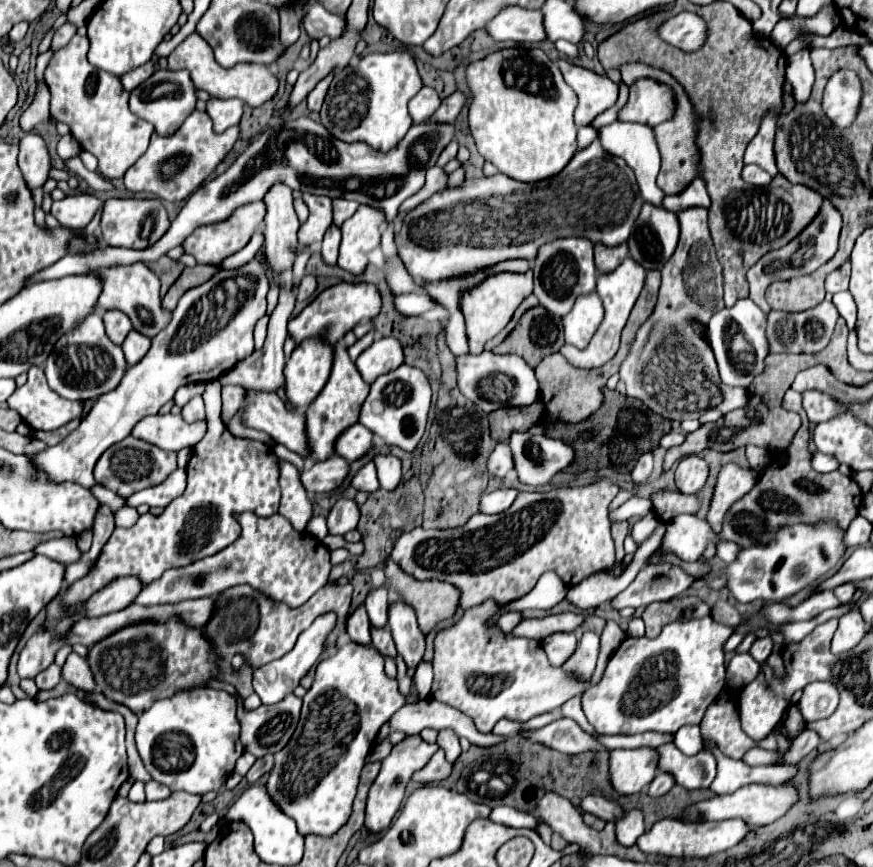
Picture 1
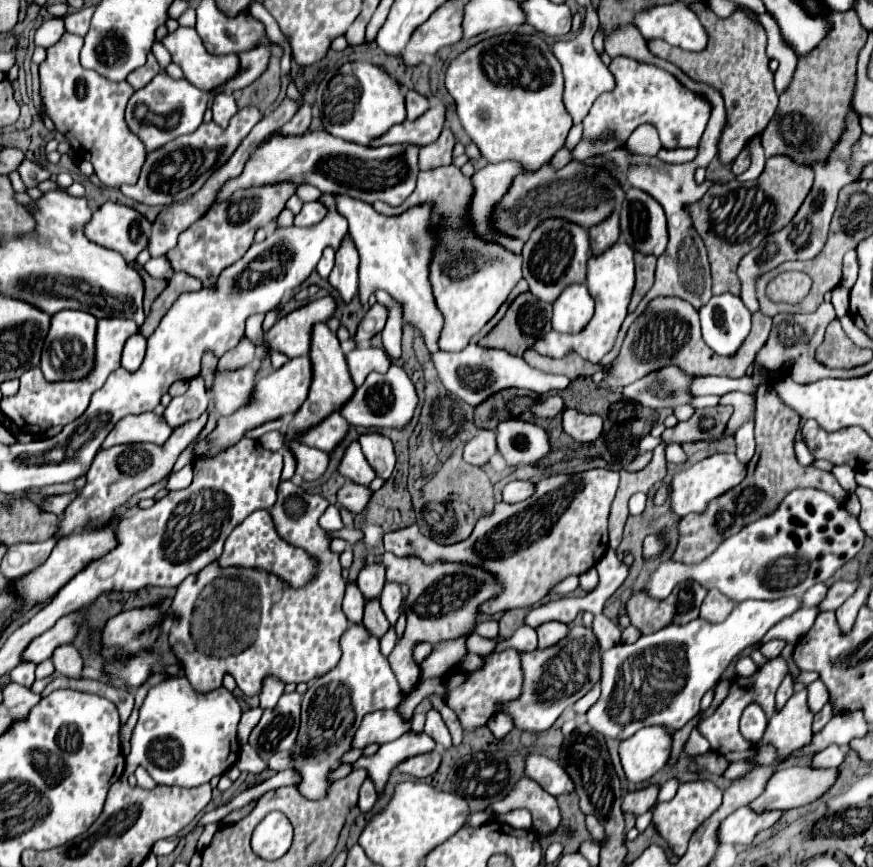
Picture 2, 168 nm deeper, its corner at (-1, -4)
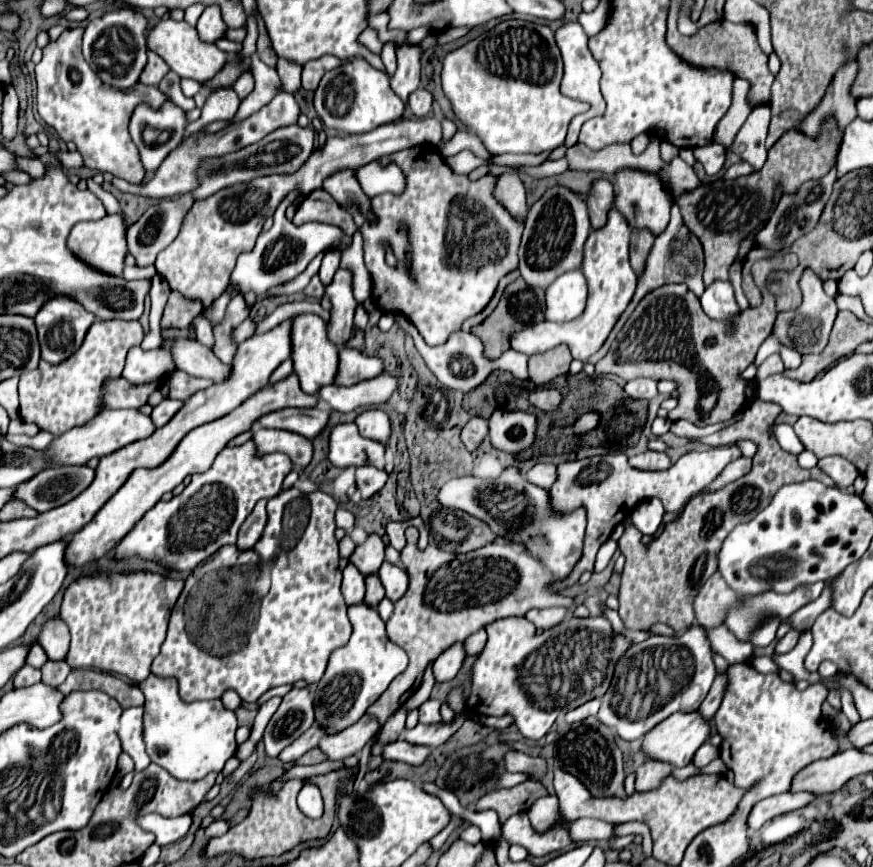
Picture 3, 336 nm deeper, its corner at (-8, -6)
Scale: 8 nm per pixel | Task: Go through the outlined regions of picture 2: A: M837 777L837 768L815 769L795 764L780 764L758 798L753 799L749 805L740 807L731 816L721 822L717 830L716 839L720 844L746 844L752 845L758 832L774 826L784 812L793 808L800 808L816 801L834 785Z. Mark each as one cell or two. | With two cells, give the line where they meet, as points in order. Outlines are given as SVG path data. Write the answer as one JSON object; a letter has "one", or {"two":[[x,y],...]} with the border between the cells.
{"A":{"two":[[749,805],[752,810],[757,812],[761,810],[781,810],[783,812]]}}

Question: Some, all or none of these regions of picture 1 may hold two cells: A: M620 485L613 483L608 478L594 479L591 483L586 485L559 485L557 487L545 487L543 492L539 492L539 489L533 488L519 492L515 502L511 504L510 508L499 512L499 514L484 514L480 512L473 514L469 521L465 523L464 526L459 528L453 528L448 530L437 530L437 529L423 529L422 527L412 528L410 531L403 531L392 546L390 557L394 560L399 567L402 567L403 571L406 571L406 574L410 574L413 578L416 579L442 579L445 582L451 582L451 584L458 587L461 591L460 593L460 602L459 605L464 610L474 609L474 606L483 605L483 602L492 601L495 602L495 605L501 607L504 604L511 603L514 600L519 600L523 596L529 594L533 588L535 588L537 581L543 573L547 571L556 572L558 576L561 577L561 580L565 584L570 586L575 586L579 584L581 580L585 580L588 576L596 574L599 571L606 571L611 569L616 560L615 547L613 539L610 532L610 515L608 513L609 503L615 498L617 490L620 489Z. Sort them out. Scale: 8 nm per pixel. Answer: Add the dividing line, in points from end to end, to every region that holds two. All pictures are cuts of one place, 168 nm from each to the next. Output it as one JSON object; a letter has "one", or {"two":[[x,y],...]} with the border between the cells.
{"A":"one"}

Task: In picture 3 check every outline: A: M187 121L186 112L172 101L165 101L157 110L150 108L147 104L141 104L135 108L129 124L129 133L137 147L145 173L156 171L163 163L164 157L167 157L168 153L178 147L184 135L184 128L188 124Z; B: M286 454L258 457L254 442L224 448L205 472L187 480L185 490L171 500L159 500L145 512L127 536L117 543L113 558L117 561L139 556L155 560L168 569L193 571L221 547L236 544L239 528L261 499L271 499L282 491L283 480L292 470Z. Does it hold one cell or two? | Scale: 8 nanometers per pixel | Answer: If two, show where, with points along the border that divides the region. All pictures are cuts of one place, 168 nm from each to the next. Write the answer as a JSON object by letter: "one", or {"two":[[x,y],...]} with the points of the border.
{"A":"one","B":"one"}

